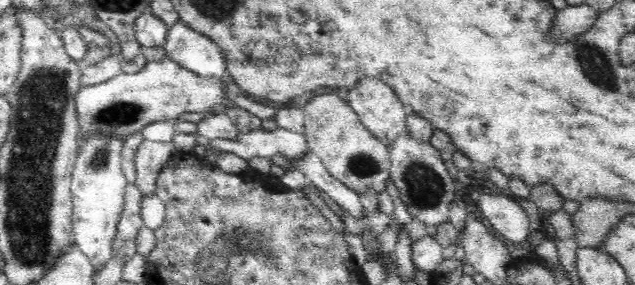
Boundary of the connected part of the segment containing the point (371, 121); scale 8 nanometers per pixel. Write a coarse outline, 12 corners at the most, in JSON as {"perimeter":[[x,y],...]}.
{"perimeter":[[378,78],[359,79],[348,103],[386,145],[407,131],[403,102]]}

